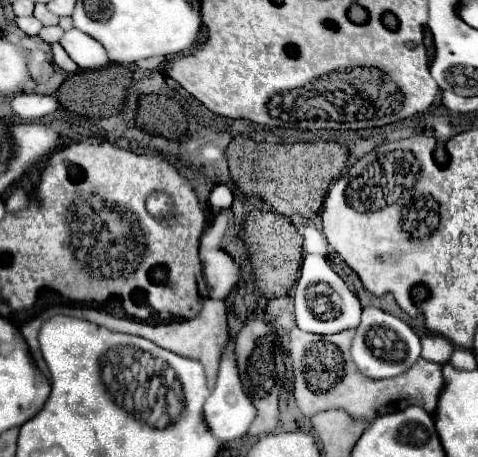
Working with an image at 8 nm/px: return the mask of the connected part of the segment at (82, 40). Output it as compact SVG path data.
M79 29L65 31L59 43L81 69L99 69L109 63L109 57L103 45Z

